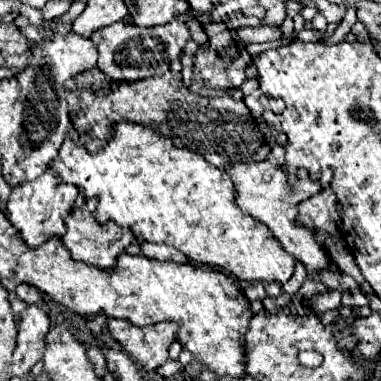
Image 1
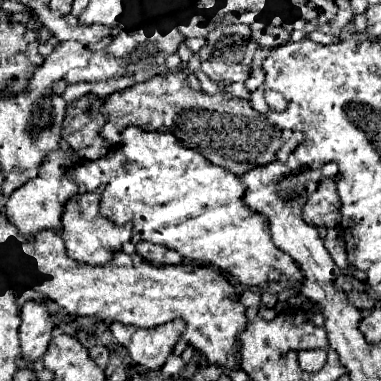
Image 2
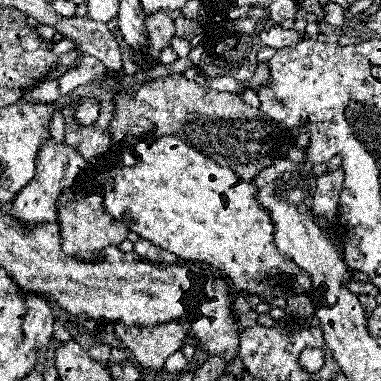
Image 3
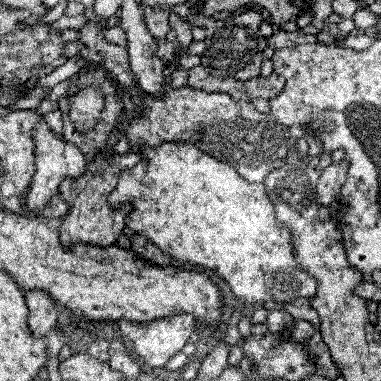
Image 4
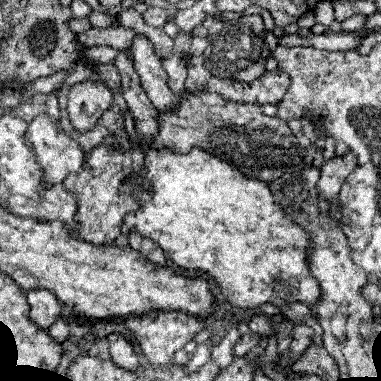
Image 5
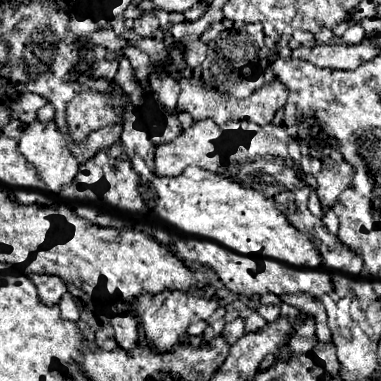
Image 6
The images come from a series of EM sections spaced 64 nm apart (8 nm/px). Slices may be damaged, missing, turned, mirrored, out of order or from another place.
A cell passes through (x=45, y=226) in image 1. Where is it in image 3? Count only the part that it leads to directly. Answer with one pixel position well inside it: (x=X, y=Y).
(x=58, y=166)

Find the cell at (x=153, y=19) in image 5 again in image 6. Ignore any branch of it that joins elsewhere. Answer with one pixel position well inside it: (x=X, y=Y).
(x=146, y=25)

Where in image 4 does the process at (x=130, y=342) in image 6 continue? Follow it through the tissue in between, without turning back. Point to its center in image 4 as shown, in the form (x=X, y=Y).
(x=121, y=361)

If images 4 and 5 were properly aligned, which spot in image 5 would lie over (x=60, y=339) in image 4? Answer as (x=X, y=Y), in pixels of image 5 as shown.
(x=60, y=339)

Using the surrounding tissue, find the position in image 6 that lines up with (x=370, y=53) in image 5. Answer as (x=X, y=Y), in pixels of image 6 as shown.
(x=365, y=68)

